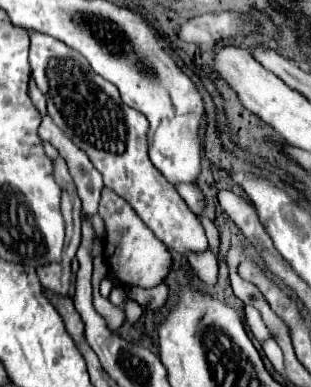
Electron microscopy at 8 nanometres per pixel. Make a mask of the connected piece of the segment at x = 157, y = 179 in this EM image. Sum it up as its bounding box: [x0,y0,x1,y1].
[29,32,207,254]

